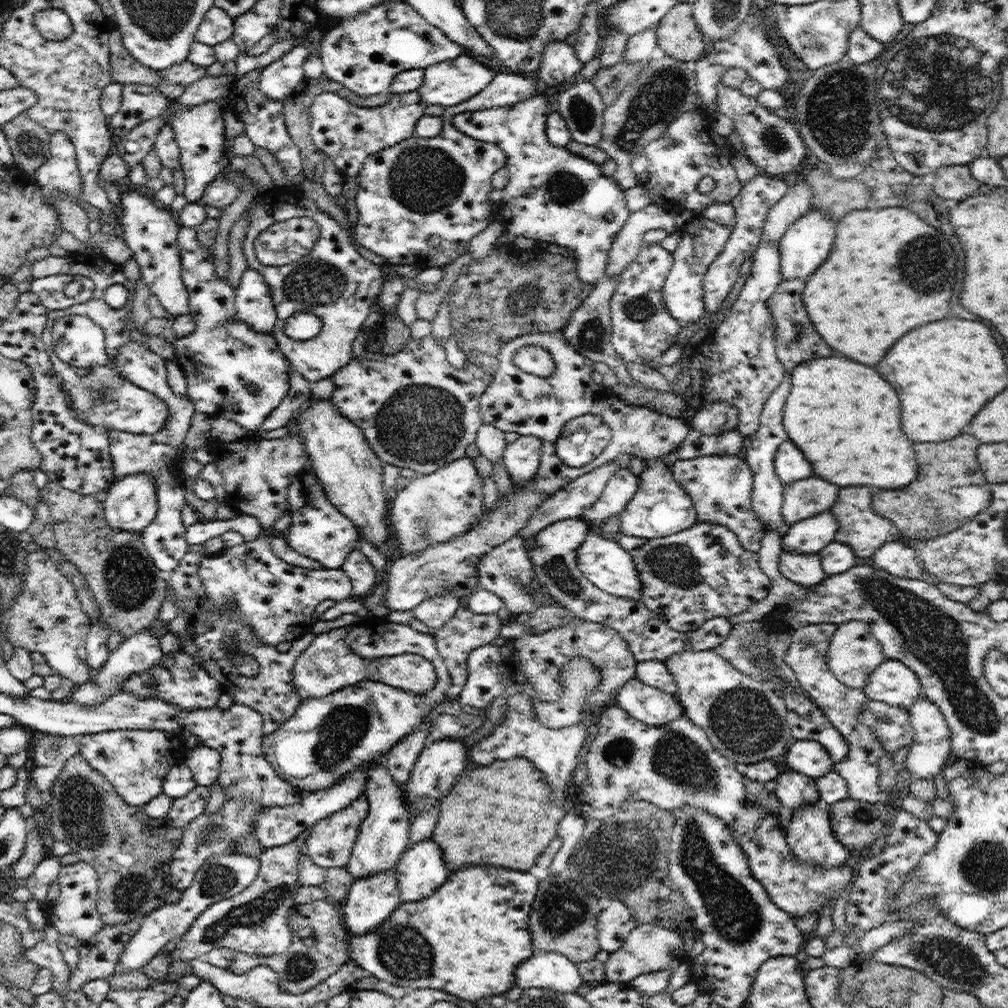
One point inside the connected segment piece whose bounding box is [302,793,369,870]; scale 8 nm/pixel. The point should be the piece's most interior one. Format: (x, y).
(331, 840)

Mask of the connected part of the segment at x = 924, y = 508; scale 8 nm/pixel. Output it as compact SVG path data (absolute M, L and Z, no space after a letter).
M972 434L956 436L938 444L916 444L918 476L900 490L872 488L872 504L880 516L886 516L904 536L930 538L945 535L968 522L992 503L991 487L976 460L980 440Z

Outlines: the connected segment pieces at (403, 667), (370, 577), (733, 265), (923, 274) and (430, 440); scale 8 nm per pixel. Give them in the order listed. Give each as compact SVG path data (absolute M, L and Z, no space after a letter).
M339 627L314 635L311 645L298 656L293 666L292 682L300 693L300 700L306 697L324 697L351 684L362 684L366 680L383 681L384 684L418 695L424 695L434 689L438 676L434 664L424 656L407 653L364 658L347 646L347 634L346 627Z
M359 549L346 557L341 566L352 583L352 597L364 599L380 580L370 560L360 555Z
M758 174L752 180L744 182L740 192L731 200L736 213L735 225L732 227L730 238L724 250L710 264L702 281L704 308L706 308L705 314L718 312L718 307L722 304L724 298L728 296L740 275L740 267L742 267L744 259L746 257L753 257L754 253L756 253L756 247L758 247L758 243L761 241L764 222L766 222L766 214L768 214L768 211L774 204L788 193L788 187L790 186L780 177Z
M902 207L881 208L854 209L842 217L828 260L808 278L804 288L804 306L818 334L828 342L830 348L862 364L880 362L892 344L914 326L946 318L956 282L956 254L942 234L938 234L928 222L924 224L924 220L911 210Z
M430 334L421 339L411 339L404 345L404 348L402 348L400 352L396 352L396 354L392 354L392 356L366 350L358 357L353 356L348 364L342 366L334 375L329 377L335 384L335 388L333 389L334 393L331 395L333 408L338 413L342 414L342 416L346 416L346 418L350 420L350 423L353 423L362 430L367 444L378 455L382 463L392 464L400 468L411 468L419 474L426 475L431 472L436 472L436 470L440 470L440 468L444 468L444 466L448 466L453 460L466 457L466 448L468 448L470 444L475 443L479 427L483 424L482 416L479 412L479 403L481 402L482 394L493 380L493 376L488 375L483 369L480 369L479 366L471 364L470 362L464 369L453 368L446 359L445 344L446 342L436 340L436 338Z

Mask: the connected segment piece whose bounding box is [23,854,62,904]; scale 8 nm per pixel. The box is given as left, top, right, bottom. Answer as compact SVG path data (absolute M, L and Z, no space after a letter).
M50 854L36 866L34 872L23 883L34 900L45 903L48 889L59 878L61 868L58 858Z

